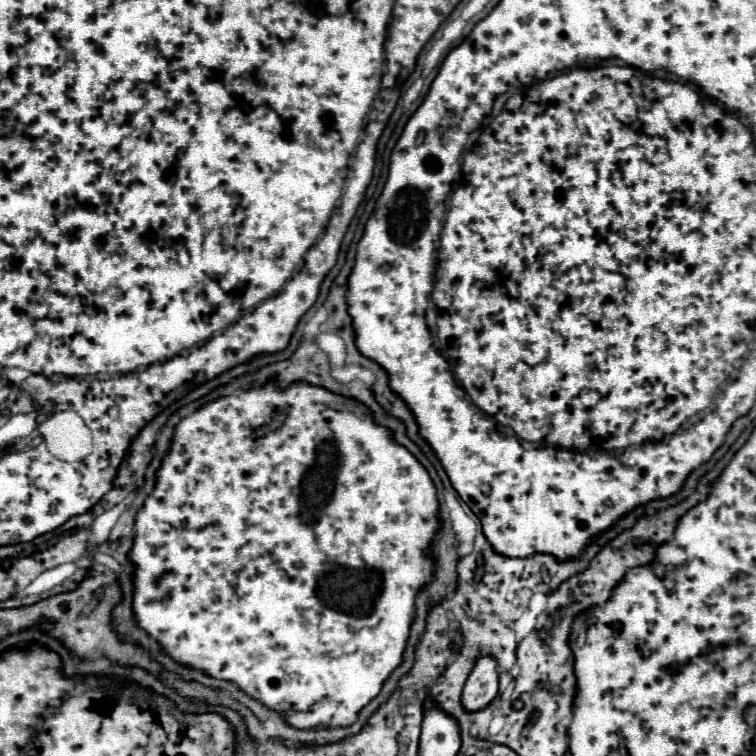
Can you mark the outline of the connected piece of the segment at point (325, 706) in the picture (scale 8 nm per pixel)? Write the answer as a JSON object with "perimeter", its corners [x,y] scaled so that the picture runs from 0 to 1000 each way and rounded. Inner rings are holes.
{"perimeter":[[[356,504],[345,515],[332,515],[332,517],[316,520],[311,525],[295,525],[295,528],[279,530],[279,533],[269,536],[266,541],[261,541],[255,549],[245,552],[234,562],[226,594],[224,594],[224,599],[216,607],[216,618],[208,623],[208,642],[205,642],[202,652],[197,655],[197,660],[192,663],[192,668],[187,671],[187,676],[181,679],[181,687],[179,687],[179,718],[176,718],[176,726],[173,726],[173,742],[181,747],[181,755],[179,755],[179,790],[176,790],[179,819],[181,819],[184,829],[192,832],[197,840],[202,840],[210,848],[210,853],[229,872],[234,872],[239,877],[247,877],[250,882],[269,885],[271,890],[276,890],[284,898],[303,898],[303,901],[308,901],[327,919],[343,925],[356,938],[364,938],[364,940],[374,943],[377,951],[388,962],[396,962],[396,964],[406,964],[406,962],[456,962],[456,959],[464,959],[472,951],[472,940],[478,935],[483,935],[504,914],[507,901],[530,877],[530,866],[533,866],[533,858],[536,858],[536,851],[538,851],[538,840],[541,840],[541,827],[544,827],[544,819],[546,819],[549,787],[552,787],[554,776],[560,771],[565,771],[570,766],[570,761],[573,761],[573,742],[565,737],[565,726],[567,726],[567,718],[570,718],[570,713],[573,713],[573,708],[575,708],[578,700],[581,700],[578,655],[575,655],[575,644],[570,639],[567,626],[562,623],[562,618],[536,591],[525,589],[517,581],[517,573],[512,567],[507,567],[507,565],[501,565],[501,562],[493,560],[491,546],[488,546],[488,541],[483,536],[478,536],[472,530],[464,530],[464,528],[456,528],[451,522],[440,522],[440,520],[425,515],[425,512],[414,512],[414,509],[406,509],[406,507],[385,507],[380,515],[372,517],[372,515],[366,515],[361,509],[361,504]],[[369,541],[380,541],[380,552],[377,552],[374,565],[366,567],[366,570],[356,570],[356,573],[345,575],[345,567],[351,562],[356,562],[366,552]]]}

